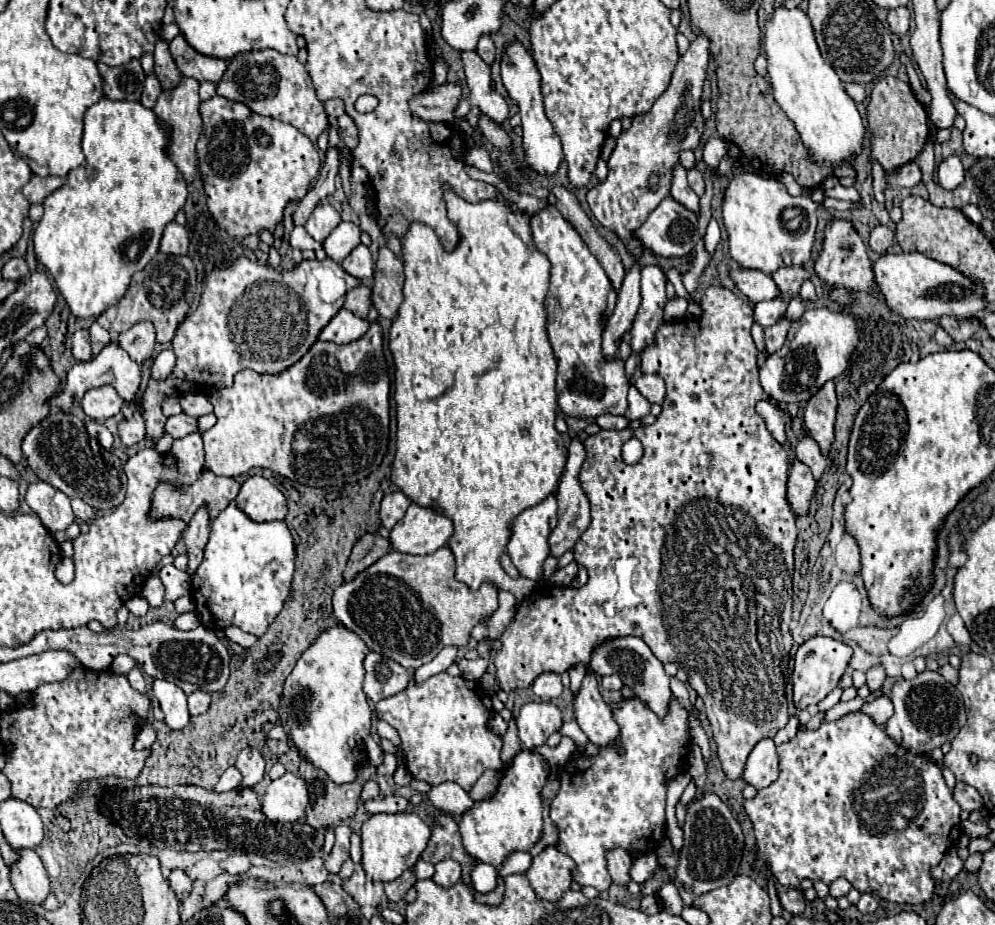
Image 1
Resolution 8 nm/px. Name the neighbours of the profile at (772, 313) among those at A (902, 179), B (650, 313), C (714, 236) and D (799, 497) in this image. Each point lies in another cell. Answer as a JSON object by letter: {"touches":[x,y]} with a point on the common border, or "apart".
{"A":"apart","B":"apart","C":"apart","D":"apart"}

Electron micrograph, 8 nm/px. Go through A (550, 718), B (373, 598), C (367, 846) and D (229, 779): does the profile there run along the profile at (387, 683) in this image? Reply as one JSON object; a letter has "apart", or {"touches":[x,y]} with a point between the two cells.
{"A":"apart","B":{"touches":[392,659]},"C":"apart","D":"apart"}

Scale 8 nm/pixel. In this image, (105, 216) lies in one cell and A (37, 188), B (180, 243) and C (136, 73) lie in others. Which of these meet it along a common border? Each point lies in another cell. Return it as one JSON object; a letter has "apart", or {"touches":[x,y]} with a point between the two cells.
{"A":{"touches":[54,191]},"B":{"touches":[162,233]},"C":{"touches":[120,99]}}

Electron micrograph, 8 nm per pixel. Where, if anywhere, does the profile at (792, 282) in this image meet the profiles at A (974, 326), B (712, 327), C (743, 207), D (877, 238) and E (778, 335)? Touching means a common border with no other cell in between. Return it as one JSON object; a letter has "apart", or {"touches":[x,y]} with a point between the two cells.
{"A":"apart","B":"apart","C":{"touches":[786,266]},"D":"apart","E":"apart"}

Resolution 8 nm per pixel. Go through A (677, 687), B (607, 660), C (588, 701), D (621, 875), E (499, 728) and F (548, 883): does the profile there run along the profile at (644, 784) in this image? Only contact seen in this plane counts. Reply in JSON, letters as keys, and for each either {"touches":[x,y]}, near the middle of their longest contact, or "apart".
{"A":{"touches":[679,703]},"B":{"touches":[653,711]},"C":{"touches":[615,721]},"D":{"touches":[606,858]},"E":"apart","F":{"touches":[571,858]}}

